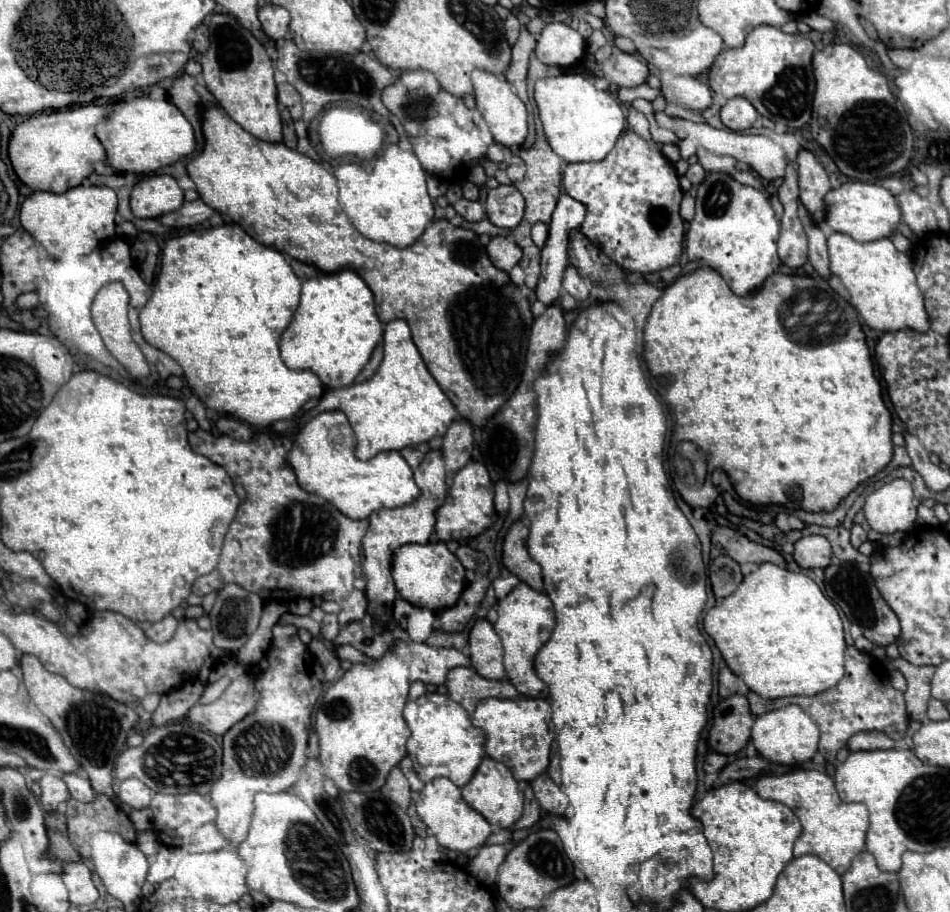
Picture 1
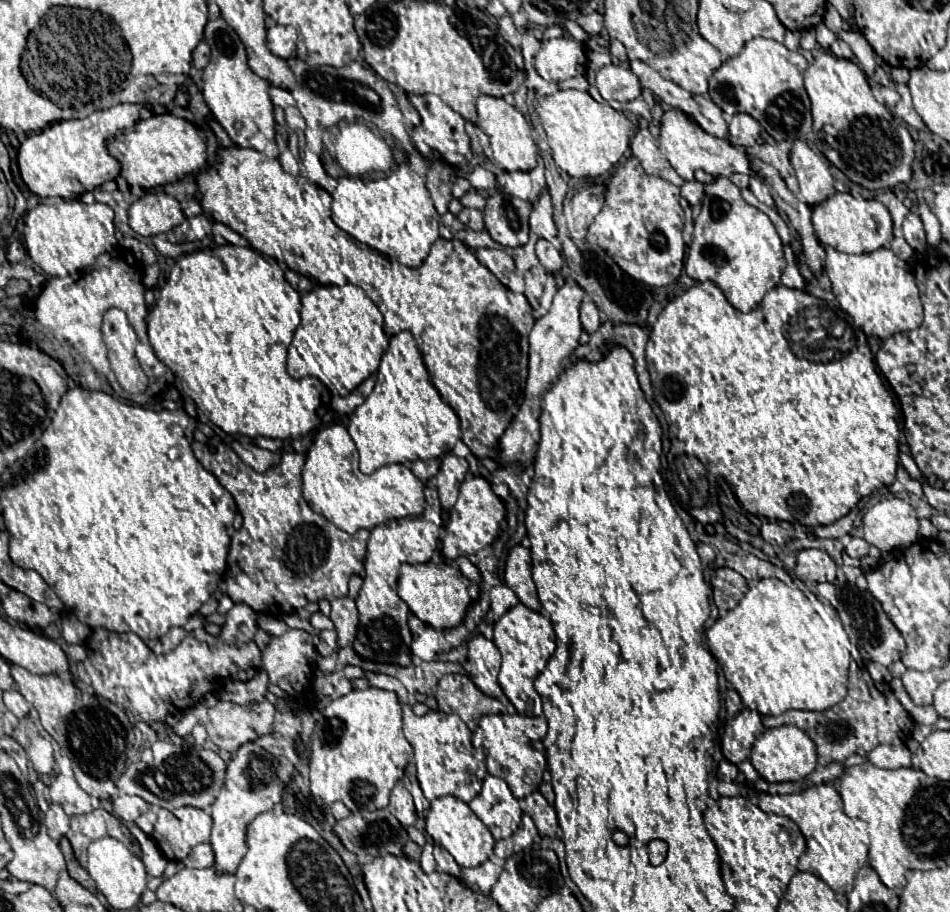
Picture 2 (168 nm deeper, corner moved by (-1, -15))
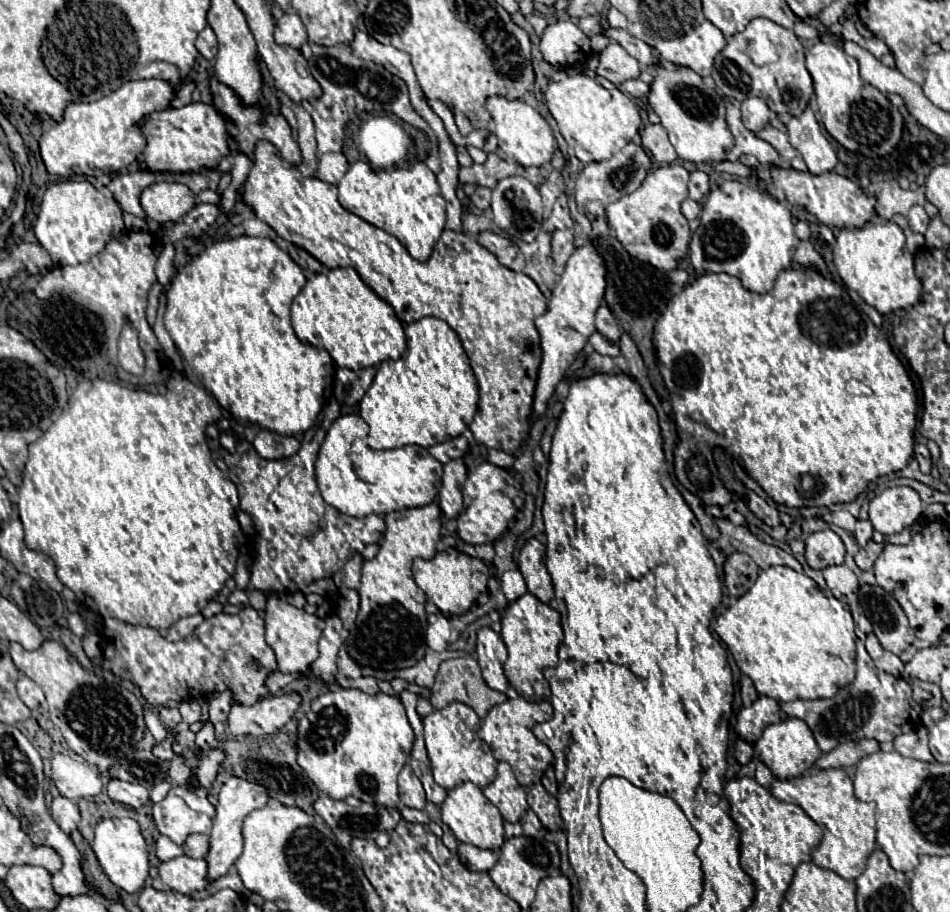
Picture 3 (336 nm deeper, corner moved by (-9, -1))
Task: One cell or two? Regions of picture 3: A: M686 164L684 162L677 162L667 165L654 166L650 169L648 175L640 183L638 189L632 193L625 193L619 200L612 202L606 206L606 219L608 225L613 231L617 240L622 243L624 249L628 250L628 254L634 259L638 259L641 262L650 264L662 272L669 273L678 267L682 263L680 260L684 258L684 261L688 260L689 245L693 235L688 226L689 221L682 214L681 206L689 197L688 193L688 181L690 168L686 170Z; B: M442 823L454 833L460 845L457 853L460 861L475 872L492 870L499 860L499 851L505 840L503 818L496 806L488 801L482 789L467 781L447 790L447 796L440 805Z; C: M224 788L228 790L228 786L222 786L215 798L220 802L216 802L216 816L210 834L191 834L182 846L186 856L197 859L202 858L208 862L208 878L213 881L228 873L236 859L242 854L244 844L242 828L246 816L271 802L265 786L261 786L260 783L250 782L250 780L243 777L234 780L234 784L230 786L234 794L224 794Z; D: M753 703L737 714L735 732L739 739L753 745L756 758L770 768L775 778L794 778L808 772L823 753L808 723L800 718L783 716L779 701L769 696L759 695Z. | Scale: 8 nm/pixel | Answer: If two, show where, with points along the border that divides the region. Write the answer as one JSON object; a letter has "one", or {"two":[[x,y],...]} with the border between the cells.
{"A":"one","B":{"two":[[461,843],[464,842],[477,847],[491,849],[498,853]]},"C":{"two":[[209,835],[209,849],[205,859]]},"D":{"two":[[784,716],[777,721],[769,723],[761,731],[753,744]]}}

